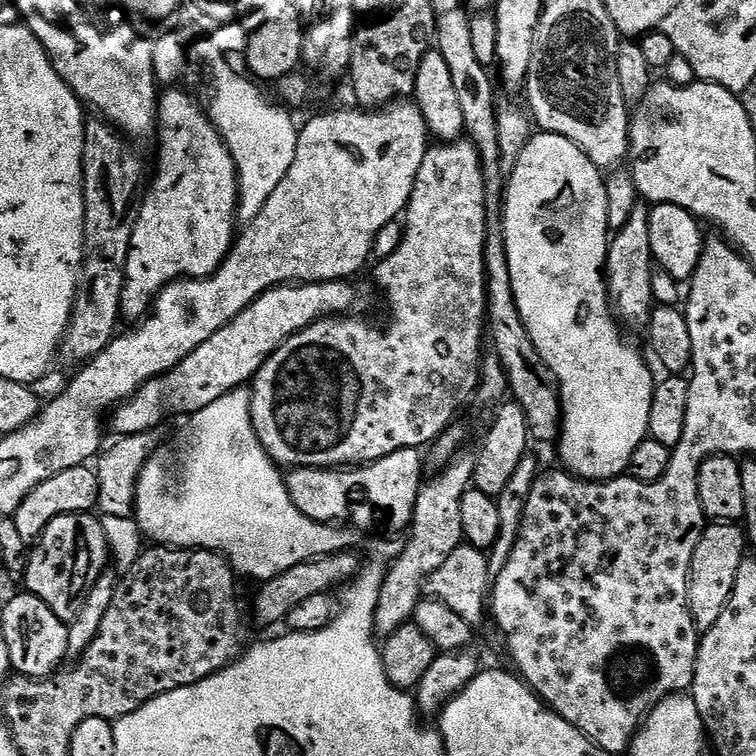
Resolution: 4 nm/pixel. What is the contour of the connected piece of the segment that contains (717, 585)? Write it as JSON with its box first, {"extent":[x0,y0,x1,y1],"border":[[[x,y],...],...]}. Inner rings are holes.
{"extent":[688,522,746,633],"border":[[[712,522],[705,527],[688,571],[688,612],[692,615],[697,633],[708,632],[710,626],[718,622],[722,610],[726,610],[740,564],[746,559],[744,548],[746,549],[746,533],[739,523]]]}

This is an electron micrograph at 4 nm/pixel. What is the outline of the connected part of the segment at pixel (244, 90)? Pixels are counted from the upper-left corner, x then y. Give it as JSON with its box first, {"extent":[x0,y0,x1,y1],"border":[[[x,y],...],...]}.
{"extent":[206,60,298,225],"border":[[[220,60],[214,61],[212,76],[212,101],[206,104],[206,111],[213,126],[218,130],[218,134],[226,142],[236,163],[236,177],[240,179],[238,220],[241,225],[245,225],[254,218],[258,218],[258,210],[262,210],[262,206],[266,206],[266,198],[270,198],[270,194],[274,194],[278,182],[282,182],[282,178],[286,178],[286,170],[290,170],[290,166],[294,162],[294,150],[298,150],[298,138],[296,137],[298,124],[292,121],[290,113],[275,108],[260,93],[261,85],[259,83],[253,82],[247,75],[239,76],[230,65],[223,64]]]}

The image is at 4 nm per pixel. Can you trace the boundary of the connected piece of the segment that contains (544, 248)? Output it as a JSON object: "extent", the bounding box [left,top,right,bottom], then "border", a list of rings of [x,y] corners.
{"extent":[502,131,654,480],"border":[[[537,131],[526,142],[526,146],[522,150],[522,154],[518,158],[518,162],[514,166],[514,170],[507,173],[506,187],[502,199],[502,227],[504,237],[506,238],[506,254],[510,262],[510,282],[514,282],[514,298],[518,302],[518,314],[522,314],[522,322],[526,322],[526,330],[530,330],[530,338],[534,338],[534,346],[538,346],[538,354],[542,358],[542,362],[552,372],[552,379],[556,381],[556,387],[560,389],[560,415],[562,417],[562,431],[558,437],[558,445],[560,444],[560,460],[565,469],[571,472],[573,476],[579,476],[581,480],[615,480],[617,476],[623,476],[627,473],[630,466],[630,454],[634,454],[634,450],[638,450],[638,446],[643,440],[649,439],[648,427],[650,426],[650,402],[652,401],[652,389],[654,387],[654,379],[652,380],[652,372],[648,369],[648,364],[644,361],[644,356],[632,344],[627,344],[624,341],[624,336],[621,325],[618,323],[615,315],[610,311],[608,303],[608,286],[604,278],[604,263],[608,257],[608,242],[610,239],[610,231],[607,226],[607,186],[605,177],[602,175],[601,169],[594,166],[594,162],[590,162],[590,158],[586,158],[586,154],[582,154],[582,150],[578,150],[578,146],[574,146],[574,142],[570,142],[570,138],[562,138],[562,134],[554,134],[553,132]]]}

